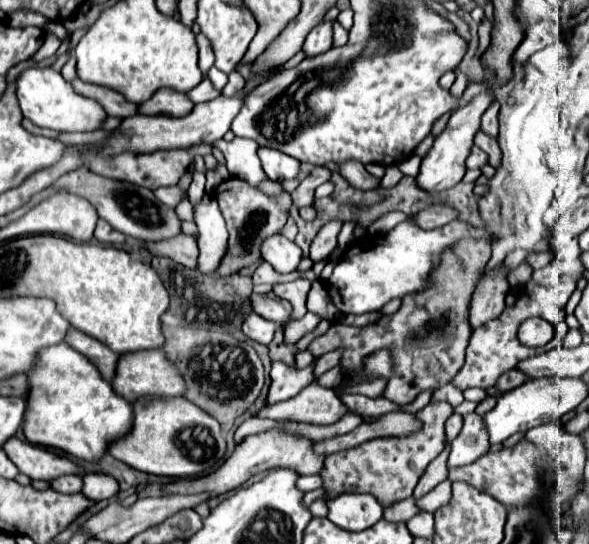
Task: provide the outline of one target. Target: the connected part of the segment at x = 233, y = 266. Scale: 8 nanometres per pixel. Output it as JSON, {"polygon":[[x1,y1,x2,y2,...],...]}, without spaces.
{"polygon":[[230,177,224,183,220,183,216,187,216,193,222,193,222,215,226,219,230,239,228,239,226,253,224,253,218,269,212,275,214,277,230,277,230,275,238,273,240,269,256,265,260,261,262,243,268,237,280,233,282,227,286,225,286,217,288,217,292,199,288,193,284,193,280,197,268,197,262,191,258,191,256,187,248,185,246,181,236,179,236,177]]}

